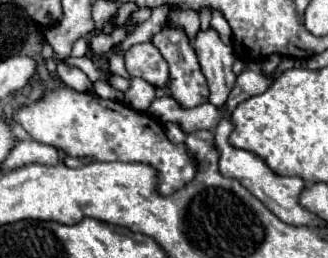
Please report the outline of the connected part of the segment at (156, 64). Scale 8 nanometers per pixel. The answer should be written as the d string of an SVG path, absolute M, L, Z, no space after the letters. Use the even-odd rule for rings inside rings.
M151 41L129 47L125 53L125 67L131 77L141 77L153 87L163 87L169 79L167 61Z

